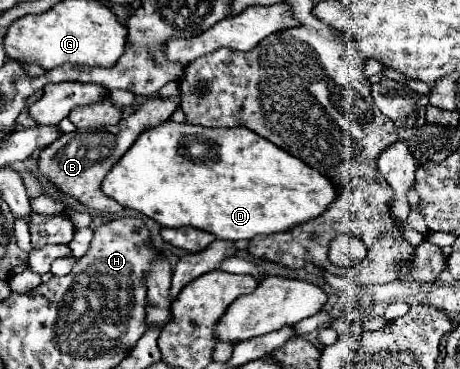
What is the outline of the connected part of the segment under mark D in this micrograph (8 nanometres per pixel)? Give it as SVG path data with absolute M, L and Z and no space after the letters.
M166 121L158 127L148 127L142 131L130 151L126 151L126 155L104 177L102 193L118 201L122 207L140 211L162 227L188 225L208 231L216 239L228 241L288 231L298 223L318 217L336 197L336 189L330 179L310 169L300 159L288 155L268 139L254 135L250 129L210 129L176 121Z

